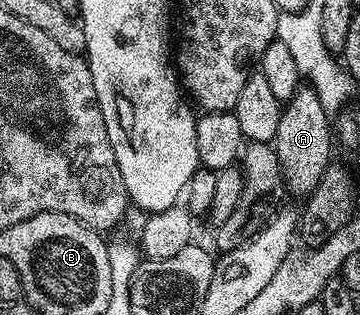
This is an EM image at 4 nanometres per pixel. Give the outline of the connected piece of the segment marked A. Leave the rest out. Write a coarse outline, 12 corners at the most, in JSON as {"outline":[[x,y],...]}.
{"outline":[[308,87],[271,143],[286,190],[304,199],[331,164],[331,115]]}

